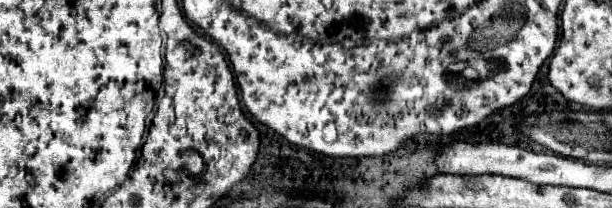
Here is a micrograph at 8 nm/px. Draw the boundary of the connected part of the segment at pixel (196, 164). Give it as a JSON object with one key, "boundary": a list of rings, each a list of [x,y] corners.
{"boundary":[[[188,152],[188,154],[186,154],[186,170],[188,170],[192,176],[202,174],[204,162],[202,162],[202,158],[200,158],[198,152]]]}

